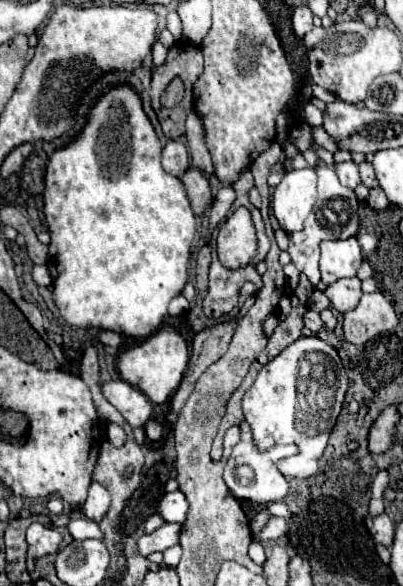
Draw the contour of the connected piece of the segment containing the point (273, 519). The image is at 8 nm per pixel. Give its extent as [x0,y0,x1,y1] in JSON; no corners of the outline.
[252,516,288,542]

